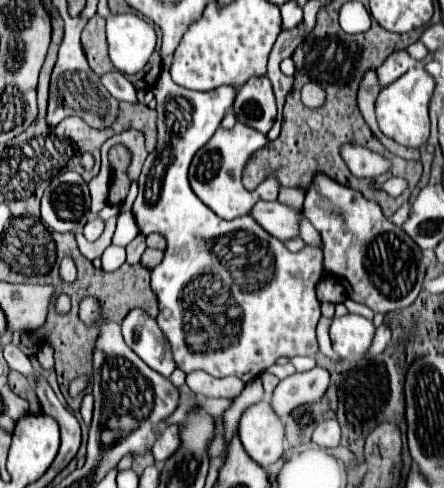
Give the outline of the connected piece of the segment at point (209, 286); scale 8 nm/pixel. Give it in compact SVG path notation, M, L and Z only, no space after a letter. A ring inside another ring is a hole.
M162 69L152 91L156 99L158 147L144 161L132 211L144 233L160 233L166 239L164 257L150 271L150 285L160 309L156 323L172 347L176 367L184 373L202 369L212 377L234 375L248 383L280 357L312 357L318 349L316 325L320 319L320 303L316 299L316 283L322 277L322 249L304 245L298 253L290 253L282 241L264 233L248 215L232 221L216 217L196 197L188 181L192 157L220 127L224 113L232 107L236 89L224 85L206 93L190 91L176 85L170 73ZM172 125L178 127L178 133L172 133ZM232 231L244 231L244 245L250 245L246 283L210 283L212 255L230 271L238 273L242 233L226 235ZM208 317L212 321L212 347L200 347L196 341L206 341ZM196 327L202 327L200 333L196 333ZM204 351L206 357L196 357L196 353Z

